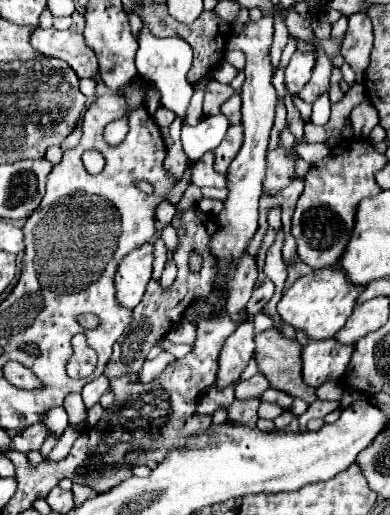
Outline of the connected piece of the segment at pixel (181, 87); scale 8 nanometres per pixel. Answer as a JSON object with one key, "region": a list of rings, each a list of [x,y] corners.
{"region":[[[142,23],[138,45],[140,45],[136,53],[138,75],[148,83],[154,81],[154,85],[162,93],[162,105],[179,116],[179,109],[187,108],[187,102],[190,102],[194,93],[186,77],[192,67],[192,47],[180,37],[168,37],[168,39],[154,37],[146,23]]]}

